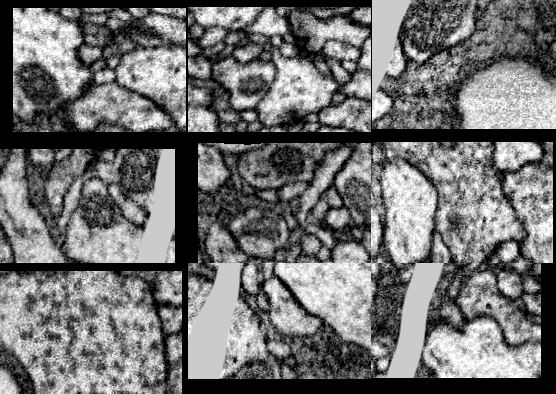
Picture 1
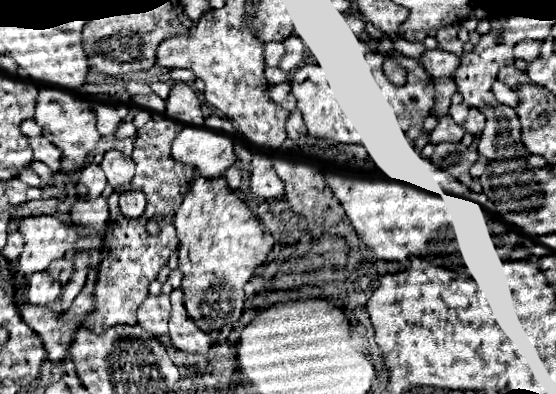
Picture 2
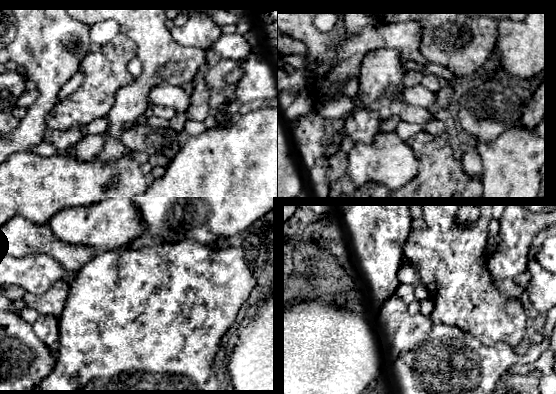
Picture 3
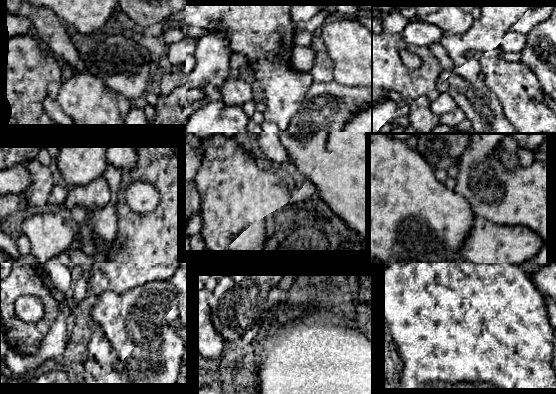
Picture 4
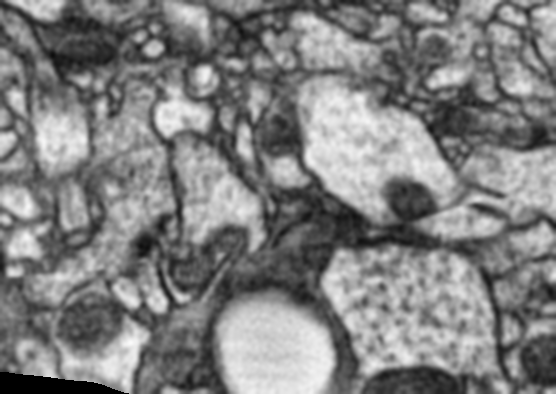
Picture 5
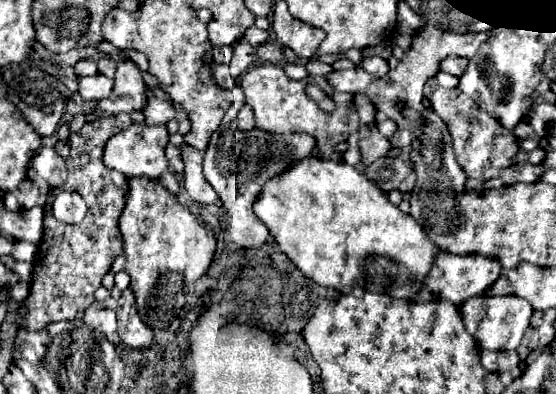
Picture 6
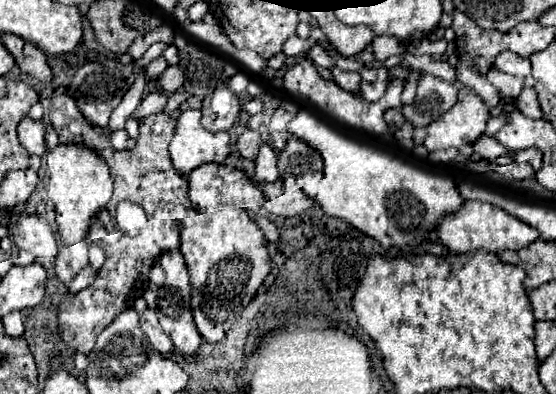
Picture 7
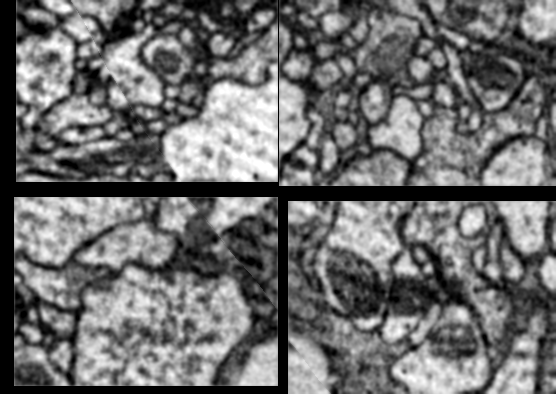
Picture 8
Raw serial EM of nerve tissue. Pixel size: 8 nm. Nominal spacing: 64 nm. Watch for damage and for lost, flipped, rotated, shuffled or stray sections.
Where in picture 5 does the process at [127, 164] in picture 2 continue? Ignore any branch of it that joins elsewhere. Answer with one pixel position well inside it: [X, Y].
[100, 107]

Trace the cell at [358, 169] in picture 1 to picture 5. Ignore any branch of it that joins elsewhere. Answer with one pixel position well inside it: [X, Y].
[188, 26]

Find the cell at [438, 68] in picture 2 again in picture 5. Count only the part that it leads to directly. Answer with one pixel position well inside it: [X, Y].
[380, 27]

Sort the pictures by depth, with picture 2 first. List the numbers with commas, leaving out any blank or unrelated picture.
2, 6, 4, 3, 5, 7, 8, 1

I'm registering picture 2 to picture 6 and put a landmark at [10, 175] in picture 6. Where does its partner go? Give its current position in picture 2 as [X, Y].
[74, 170]

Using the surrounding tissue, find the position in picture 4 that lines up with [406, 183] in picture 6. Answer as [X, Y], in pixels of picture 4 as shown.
[451, 156]

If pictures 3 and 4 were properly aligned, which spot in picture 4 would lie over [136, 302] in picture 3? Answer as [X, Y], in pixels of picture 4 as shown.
[478, 310]

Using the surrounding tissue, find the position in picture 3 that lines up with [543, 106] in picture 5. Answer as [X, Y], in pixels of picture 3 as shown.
[70, 121]

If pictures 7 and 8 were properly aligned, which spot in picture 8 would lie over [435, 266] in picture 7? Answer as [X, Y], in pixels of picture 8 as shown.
[169, 285]

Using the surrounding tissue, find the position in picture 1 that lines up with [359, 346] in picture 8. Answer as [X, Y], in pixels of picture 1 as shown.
[428, 82]

